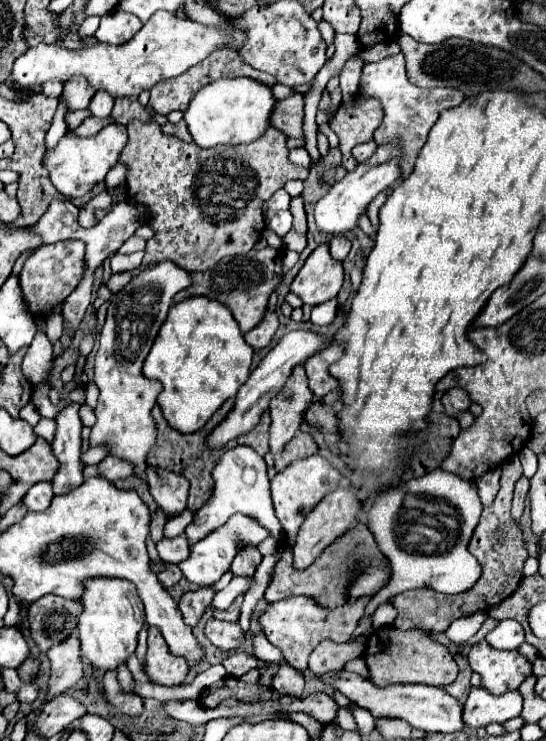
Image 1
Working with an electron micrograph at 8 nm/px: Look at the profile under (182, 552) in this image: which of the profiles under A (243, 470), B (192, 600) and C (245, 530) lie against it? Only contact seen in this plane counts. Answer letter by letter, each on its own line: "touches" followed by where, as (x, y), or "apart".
A: touches (186, 539)
B: apart
C: touches (188, 555)

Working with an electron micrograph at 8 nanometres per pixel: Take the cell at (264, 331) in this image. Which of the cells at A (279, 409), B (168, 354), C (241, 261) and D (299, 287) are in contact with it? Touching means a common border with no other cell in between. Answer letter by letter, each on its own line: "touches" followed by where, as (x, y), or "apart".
A: apart
B: touches (248, 342)
C: touches (257, 323)
D: apart

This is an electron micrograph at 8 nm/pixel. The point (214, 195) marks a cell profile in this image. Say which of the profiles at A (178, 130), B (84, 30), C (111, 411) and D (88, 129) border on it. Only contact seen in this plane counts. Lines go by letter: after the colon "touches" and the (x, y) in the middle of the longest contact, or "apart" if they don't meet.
A: touches (174, 136)
B: apart
C: touches (168, 261)
D: apart

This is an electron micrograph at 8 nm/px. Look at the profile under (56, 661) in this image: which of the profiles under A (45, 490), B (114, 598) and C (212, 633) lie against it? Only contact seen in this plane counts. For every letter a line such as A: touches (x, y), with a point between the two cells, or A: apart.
A: apart
B: touches (80, 648)
C: apart

